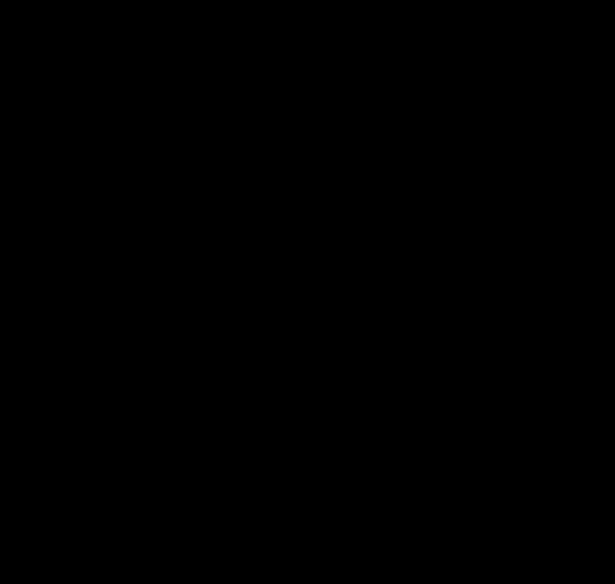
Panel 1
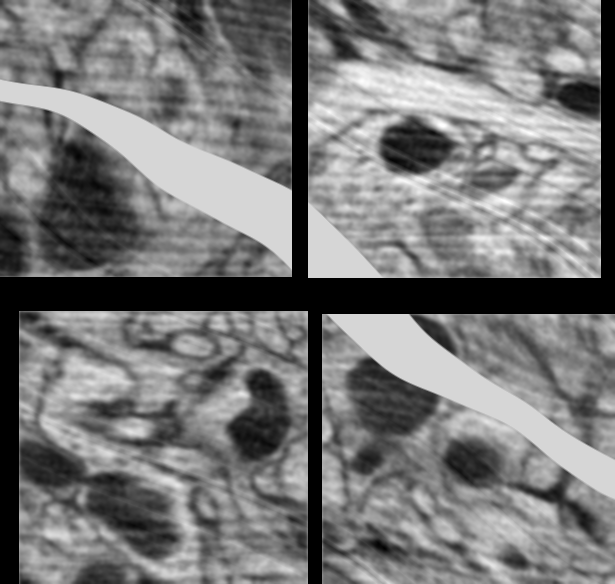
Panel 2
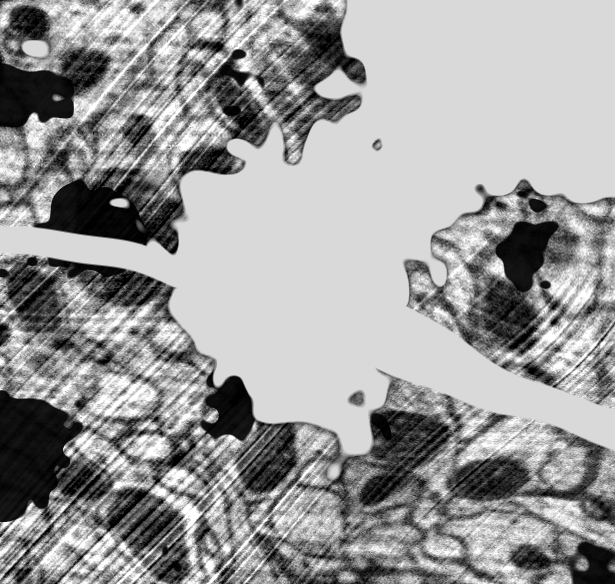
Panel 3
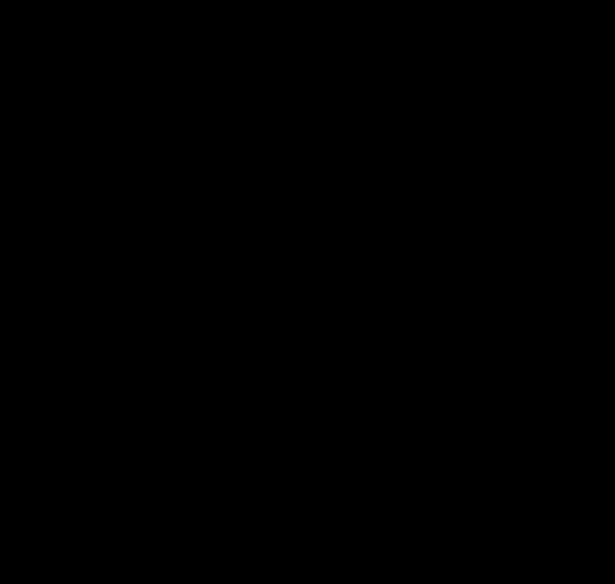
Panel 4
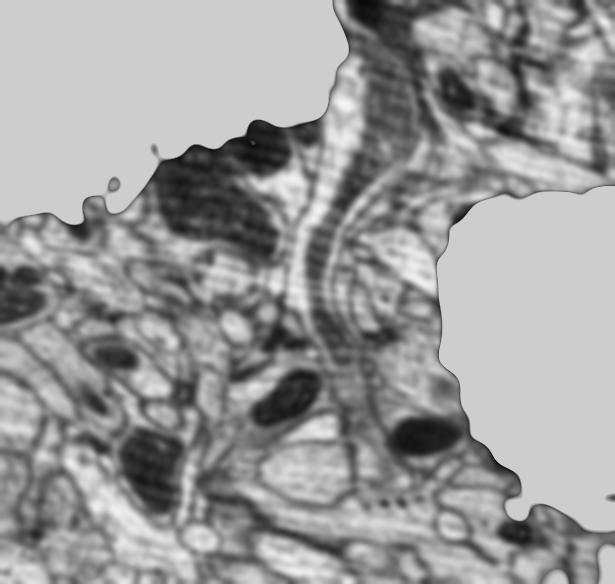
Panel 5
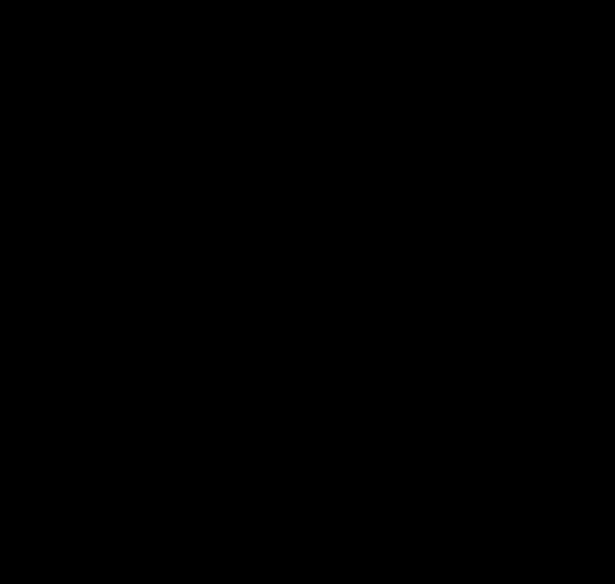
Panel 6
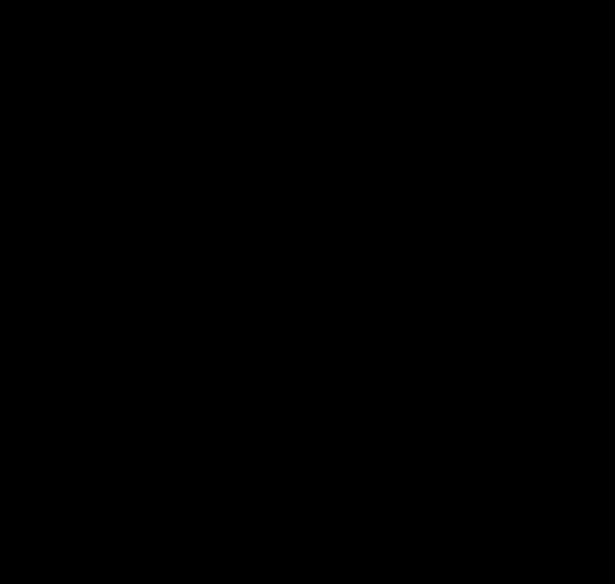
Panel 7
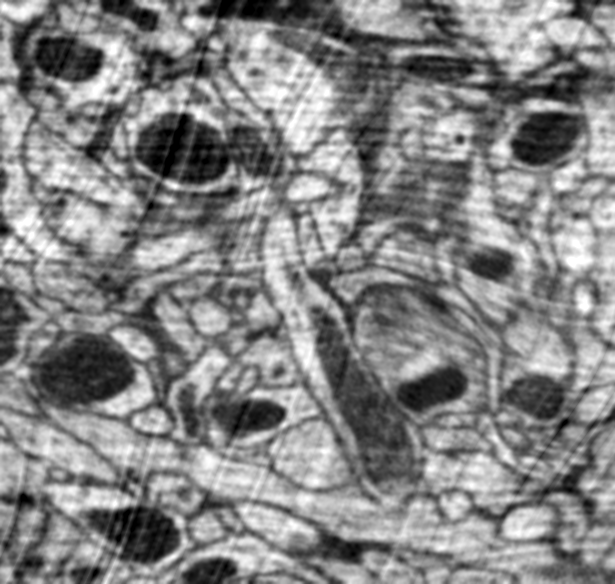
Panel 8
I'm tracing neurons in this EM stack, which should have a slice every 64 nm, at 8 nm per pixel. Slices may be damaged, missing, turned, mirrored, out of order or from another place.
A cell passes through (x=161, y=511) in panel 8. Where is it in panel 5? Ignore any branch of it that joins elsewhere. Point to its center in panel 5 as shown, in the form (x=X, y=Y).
(x=133, y=539)

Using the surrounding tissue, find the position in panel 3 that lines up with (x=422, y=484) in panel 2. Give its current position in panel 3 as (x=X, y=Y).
(x=424, y=509)

